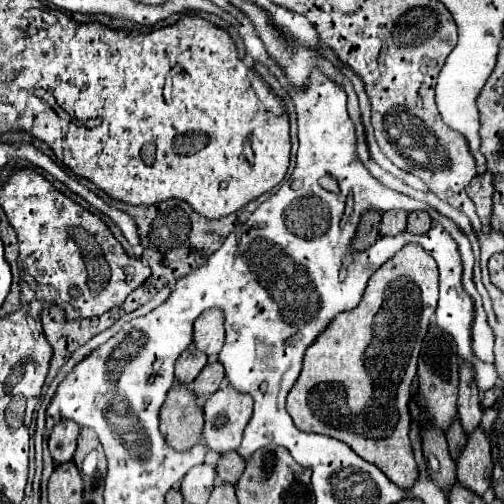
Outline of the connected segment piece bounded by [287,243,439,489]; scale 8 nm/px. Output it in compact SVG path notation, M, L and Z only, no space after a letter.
M417 243L405 245L393 259L385 261L373 273L359 307L339 313L305 351L303 371L287 397L287 411L299 431L319 433L347 443L361 459L377 465L401 489L409 489L419 475L409 441L411 417L407 405L411 399L409 387L417 373L421 341L437 307L437 285L439 271L435 259Z

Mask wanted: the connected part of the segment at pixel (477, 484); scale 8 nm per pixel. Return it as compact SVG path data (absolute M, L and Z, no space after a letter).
M479 425L469 437L467 445L457 459L457 481L483 495L491 483L491 443Z

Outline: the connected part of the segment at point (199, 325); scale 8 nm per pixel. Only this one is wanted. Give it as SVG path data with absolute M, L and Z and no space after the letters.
M207 309L195 321L195 335L193 343L207 355L217 355L225 341L225 315L221 309Z

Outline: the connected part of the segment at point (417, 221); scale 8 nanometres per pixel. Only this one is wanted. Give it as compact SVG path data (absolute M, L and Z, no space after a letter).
M413 211L409 213L409 221L407 221L407 229L411 233L425 233L431 227L431 217L427 211Z

